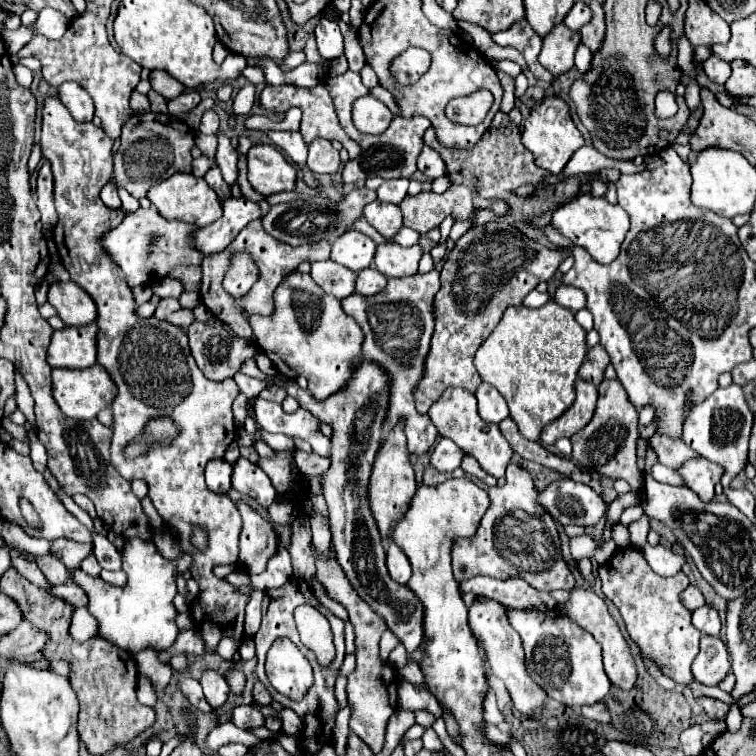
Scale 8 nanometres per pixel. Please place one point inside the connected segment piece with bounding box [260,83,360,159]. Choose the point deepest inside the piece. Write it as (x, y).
(318, 118)

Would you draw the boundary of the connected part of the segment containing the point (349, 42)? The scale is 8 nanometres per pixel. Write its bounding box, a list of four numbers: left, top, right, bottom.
[337,19,364,71]

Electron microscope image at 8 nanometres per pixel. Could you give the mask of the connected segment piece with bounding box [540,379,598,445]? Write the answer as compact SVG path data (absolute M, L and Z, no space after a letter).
M584 379L576 381L576 401L570 409L566 409L558 419L548 423L542 431L542 445L552 445L560 437L570 437L580 431L594 415L598 399L598 389Z

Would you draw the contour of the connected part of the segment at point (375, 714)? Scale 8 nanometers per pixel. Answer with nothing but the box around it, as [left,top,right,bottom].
[316,553,398,755]

